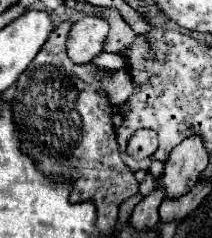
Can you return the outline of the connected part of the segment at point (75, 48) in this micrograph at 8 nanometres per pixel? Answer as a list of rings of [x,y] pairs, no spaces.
[[[84,16],[82,20],[78,20],[72,26],[72,30],[68,34],[68,44],[66,44],[68,56],[76,64],[90,62],[94,56],[102,54],[108,30],[110,30],[110,26],[104,18]]]

